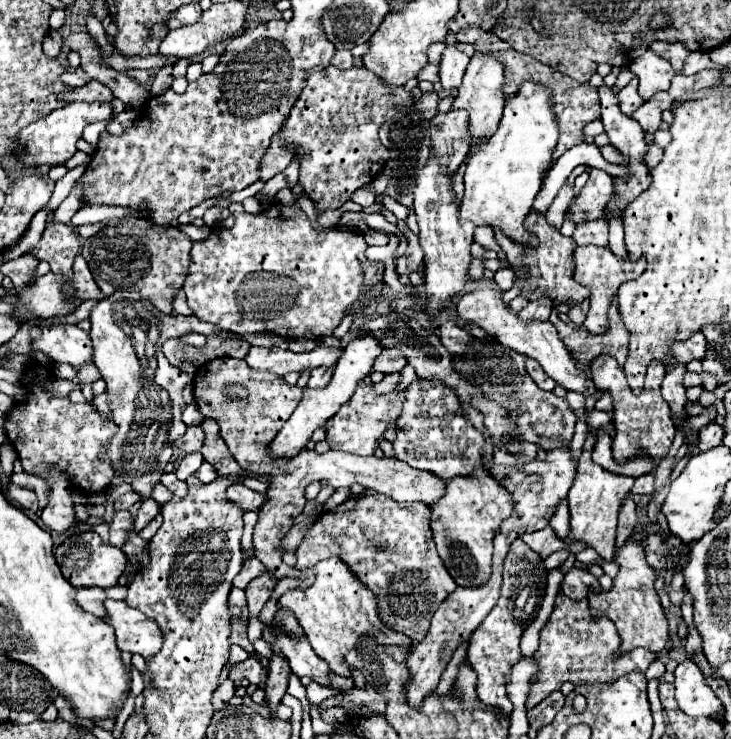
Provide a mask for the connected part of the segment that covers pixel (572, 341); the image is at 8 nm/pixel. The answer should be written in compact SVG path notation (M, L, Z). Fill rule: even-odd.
M613 298L607 316L609 316L609 328L603 334L591 334L587 328L571 328L559 318L553 322L561 334L561 340L569 348L569 352L575 354L575 358L579 358L579 362L583 362L585 366L589 366L597 354L613 354L619 366L625 364L627 334L621 328L621 318L617 312L617 298Z

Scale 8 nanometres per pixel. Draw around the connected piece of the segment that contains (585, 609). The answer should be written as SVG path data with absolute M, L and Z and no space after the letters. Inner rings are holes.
M557 594L555 610L549 616L547 624L539 636L539 650L535 652L539 672L535 680L531 680L531 692L527 696L527 708L537 706L543 698L547 698L553 690L559 690L563 682L583 684L583 682L607 682L615 680L627 672L641 672L645 674L649 664L657 658L653 652L645 648L635 648L629 654L623 652L619 658L615 656L621 648L621 636L615 624L607 618L591 618L587 598L571 600L565 594Z

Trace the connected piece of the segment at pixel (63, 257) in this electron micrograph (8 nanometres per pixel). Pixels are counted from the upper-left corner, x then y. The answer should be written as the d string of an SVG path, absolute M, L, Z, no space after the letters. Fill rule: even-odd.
M47 223L46 228L35 248L29 250L37 260L45 260L51 266L53 274L71 276L73 258L79 252L79 234L69 224Z

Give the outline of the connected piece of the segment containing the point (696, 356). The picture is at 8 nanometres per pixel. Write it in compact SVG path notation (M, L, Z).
M693 332L687 340L673 340L669 344L671 354L679 360L679 362L689 362L689 360L701 360L705 356L707 350L707 342L705 336L701 332Z

